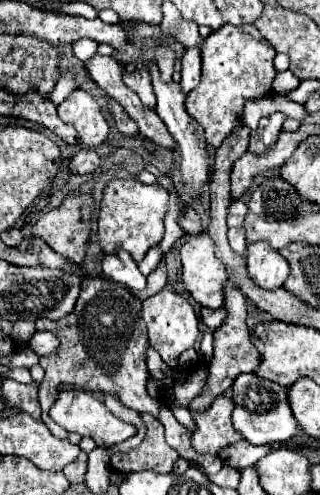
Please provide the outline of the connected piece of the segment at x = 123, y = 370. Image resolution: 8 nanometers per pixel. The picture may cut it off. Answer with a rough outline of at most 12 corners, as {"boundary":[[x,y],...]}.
{"boundary":[[87,277],[75,311],[37,321],[59,339],[41,357],[41,418],[61,389],[113,393],[159,415],[149,397],[141,299]]}

